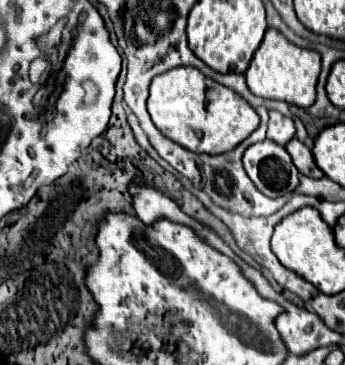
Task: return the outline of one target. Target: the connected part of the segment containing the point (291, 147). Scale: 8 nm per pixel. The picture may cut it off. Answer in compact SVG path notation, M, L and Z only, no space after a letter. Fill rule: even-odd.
M294 137L292 141L288 141L286 149L288 149L290 157L292 157L292 163L298 167L298 171L300 171L302 175L308 175L308 177L312 177L312 179L324 177L324 173L322 173L322 171L318 169L318 165L314 163L312 151L310 151L304 143L300 143L296 137Z

